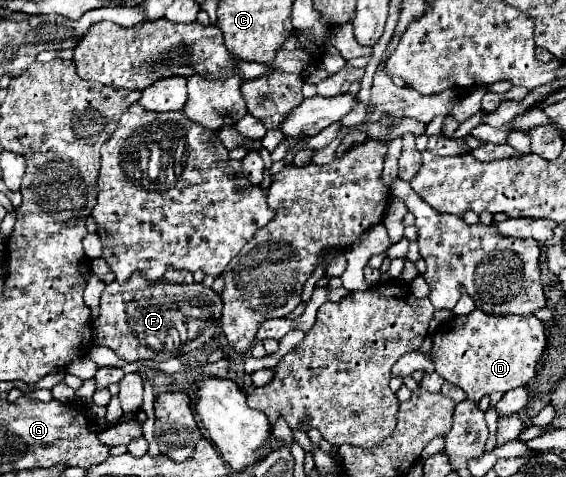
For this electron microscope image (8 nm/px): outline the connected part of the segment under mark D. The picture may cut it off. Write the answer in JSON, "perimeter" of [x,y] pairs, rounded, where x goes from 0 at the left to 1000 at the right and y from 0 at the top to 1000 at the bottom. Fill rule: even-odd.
{"perimeter":[[[841,646],[823,662],[799,662],[792,675],[781,675],[763,704],[760,742],[770,780],[813,809],[830,839],[845,843],[869,822],[929,809],[947,780],[961,725],[961,679],[947,662],[869,662]]]}

